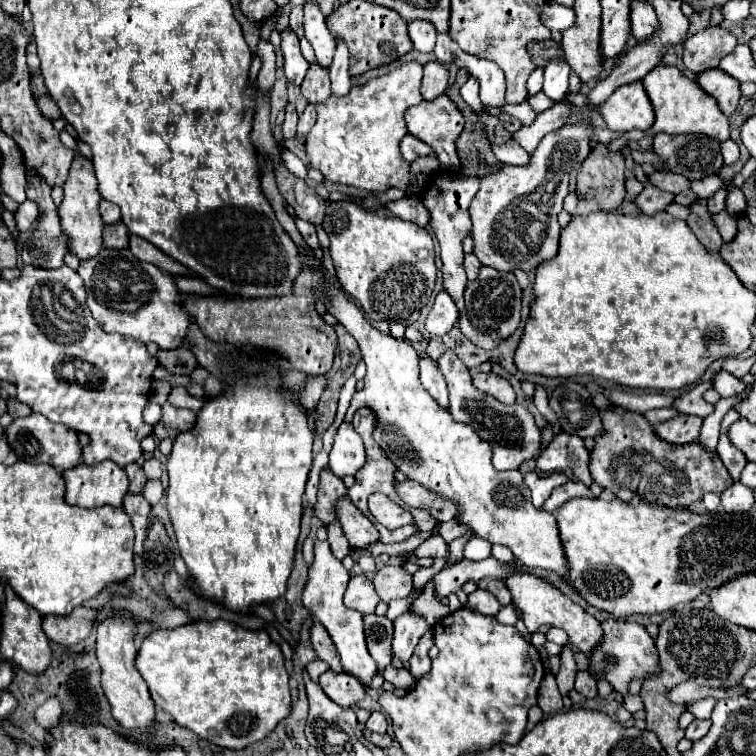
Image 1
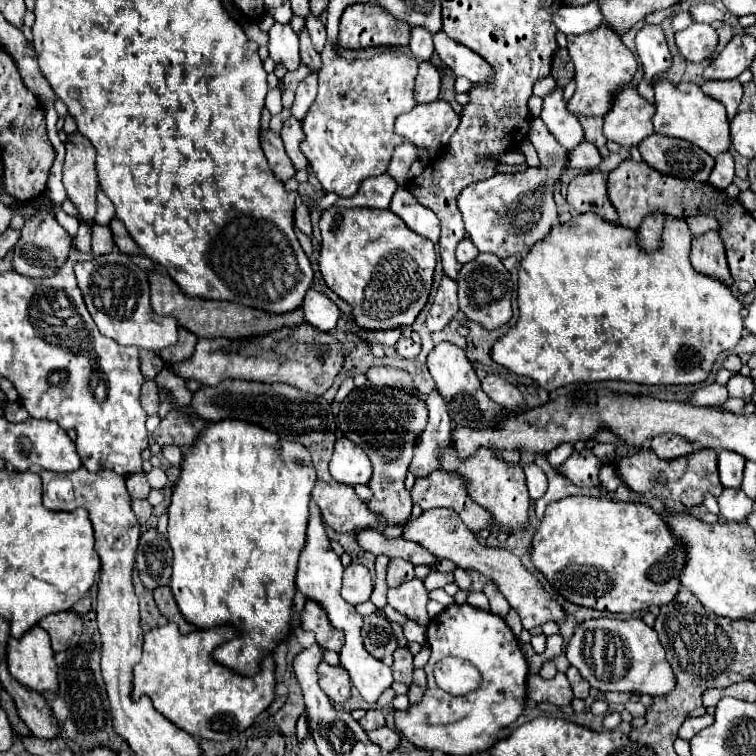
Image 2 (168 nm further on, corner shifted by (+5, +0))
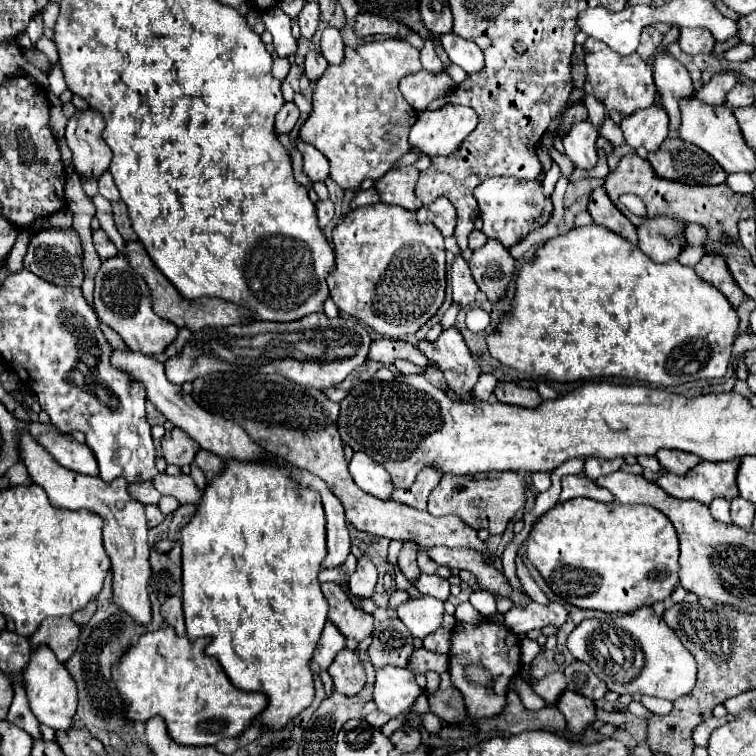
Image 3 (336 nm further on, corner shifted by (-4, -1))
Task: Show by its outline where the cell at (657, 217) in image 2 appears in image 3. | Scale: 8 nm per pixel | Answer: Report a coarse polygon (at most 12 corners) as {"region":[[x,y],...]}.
{"region":[[646,219],[638,247],[652,261],[678,259],[678,223]]}

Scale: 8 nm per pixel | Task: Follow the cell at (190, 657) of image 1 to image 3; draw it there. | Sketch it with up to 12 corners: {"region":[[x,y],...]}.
{"region":[[146,631],[112,665],[128,723],[172,741],[238,737],[268,699],[206,639]]}

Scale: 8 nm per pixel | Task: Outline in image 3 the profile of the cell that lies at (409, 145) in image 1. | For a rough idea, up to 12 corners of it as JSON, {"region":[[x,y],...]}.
{"region":[[418,169],[388,171],[374,189],[382,203],[418,211]]}

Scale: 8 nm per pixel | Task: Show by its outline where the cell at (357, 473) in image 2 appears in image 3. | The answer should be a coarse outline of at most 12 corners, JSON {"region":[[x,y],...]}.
{"region":[[354,453],[356,485],[378,499],[390,499],[394,483],[380,463]]}

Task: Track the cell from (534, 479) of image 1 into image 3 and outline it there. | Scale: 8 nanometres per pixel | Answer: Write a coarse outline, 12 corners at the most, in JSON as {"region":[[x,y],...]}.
{"region":[[532,473],[532,487],[542,493],[550,487],[550,473]]}

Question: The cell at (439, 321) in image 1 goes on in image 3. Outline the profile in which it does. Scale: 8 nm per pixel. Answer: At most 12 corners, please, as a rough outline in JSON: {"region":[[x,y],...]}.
{"region":[[466,257],[452,265],[452,293],[462,307],[474,305],[476,281]]}

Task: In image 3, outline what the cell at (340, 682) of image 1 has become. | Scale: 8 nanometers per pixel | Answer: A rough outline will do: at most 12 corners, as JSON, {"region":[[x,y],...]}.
{"region":[[344,647],[328,667],[334,689],[356,695],[366,681],[358,653]]}

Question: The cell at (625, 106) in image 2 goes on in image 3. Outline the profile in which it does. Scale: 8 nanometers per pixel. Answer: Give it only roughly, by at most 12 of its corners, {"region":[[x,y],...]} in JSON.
{"region":[[656,105],[622,119],[630,147],[656,151],[668,137],[668,113]]}

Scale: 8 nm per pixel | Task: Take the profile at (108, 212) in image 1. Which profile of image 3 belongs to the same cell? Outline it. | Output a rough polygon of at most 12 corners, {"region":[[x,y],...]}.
{"region":[[106,171],[98,179],[98,189],[108,201],[118,201],[118,189]]}

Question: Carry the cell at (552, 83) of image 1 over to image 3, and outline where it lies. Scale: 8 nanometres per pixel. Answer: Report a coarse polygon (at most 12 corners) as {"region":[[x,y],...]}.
{"region":[[572,125],[564,137],[568,159],[578,169],[596,167],[598,129]]}

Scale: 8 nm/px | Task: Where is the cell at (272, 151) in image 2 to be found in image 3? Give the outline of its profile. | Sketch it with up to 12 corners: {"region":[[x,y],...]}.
{"region":[[288,101],[276,113],[276,133],[290,133],[298,107]]}

